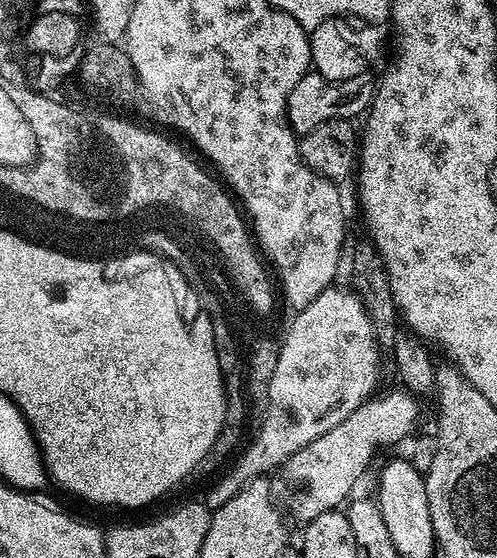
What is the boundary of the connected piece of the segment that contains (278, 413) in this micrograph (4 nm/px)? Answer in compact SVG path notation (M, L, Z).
M330 287L315 295L307 307L292 316L292 321L284 330L278 355L280 365L277 365L277 374L269 389L272 408L269 408L268 421L263 422L260 429L261 437L251 439L248 442L249 450L210 487L209 494L204 494L203 500L210 510L223 507L252 481L271 474L269 472L276 465L277 468L284 466L286 459L295 455L295 451L307 447L307 443L319 439L319 435L327 435L327 431L339 427L343 419L347 419L364 401L374 396L376 389L373 388L381 373L381 356L383 350L377 343L369 313L356 293L345 287Z

